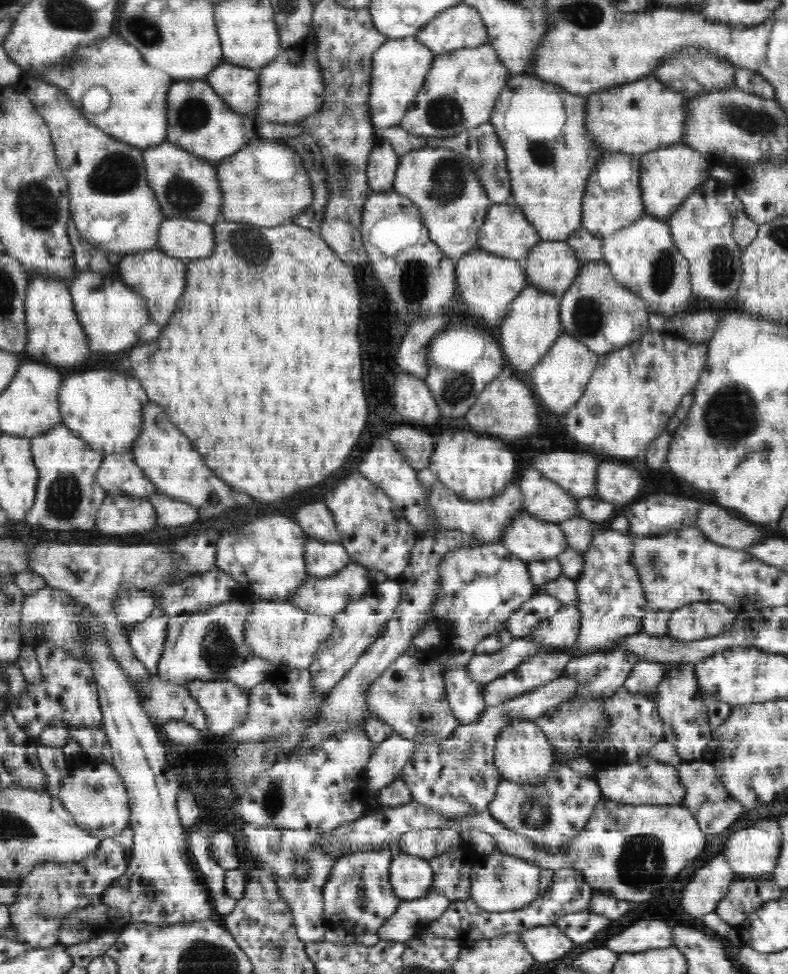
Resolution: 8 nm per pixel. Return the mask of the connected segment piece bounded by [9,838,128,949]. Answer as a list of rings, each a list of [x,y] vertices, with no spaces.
[[[114,838],[101,839],[98,850],[86,859],[75,863],[45,862],[34,866],[17,885],[15,899],[9,904],[16,939],[32,949],[50,948],[58,945],[58,930],[62,918],[74,908],[96,904],[107,886],[125,874],[128,862],[124,847]]]

